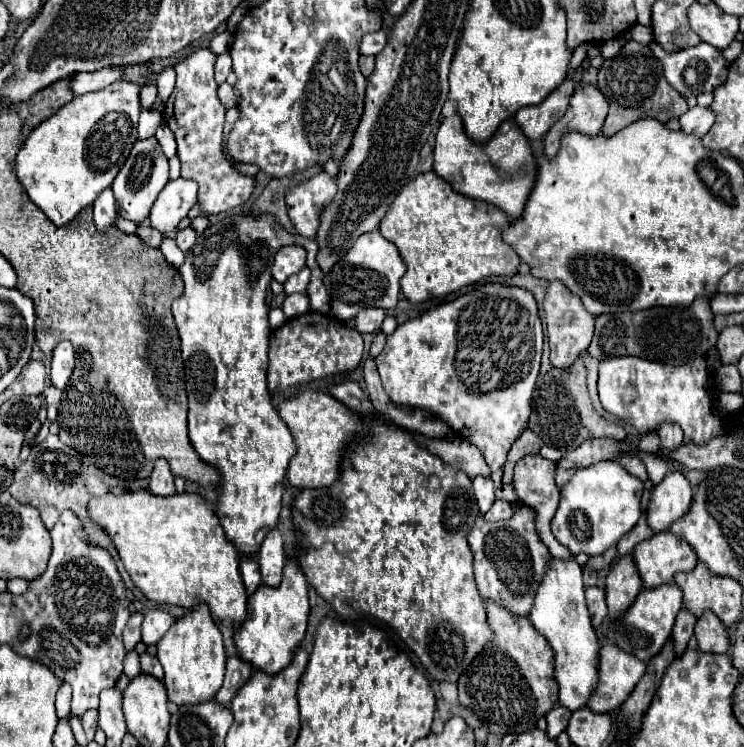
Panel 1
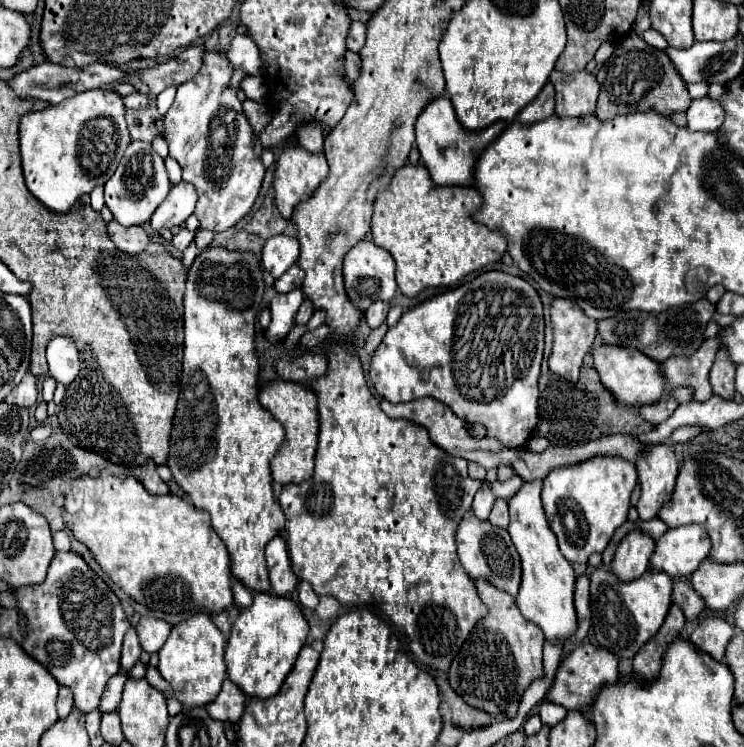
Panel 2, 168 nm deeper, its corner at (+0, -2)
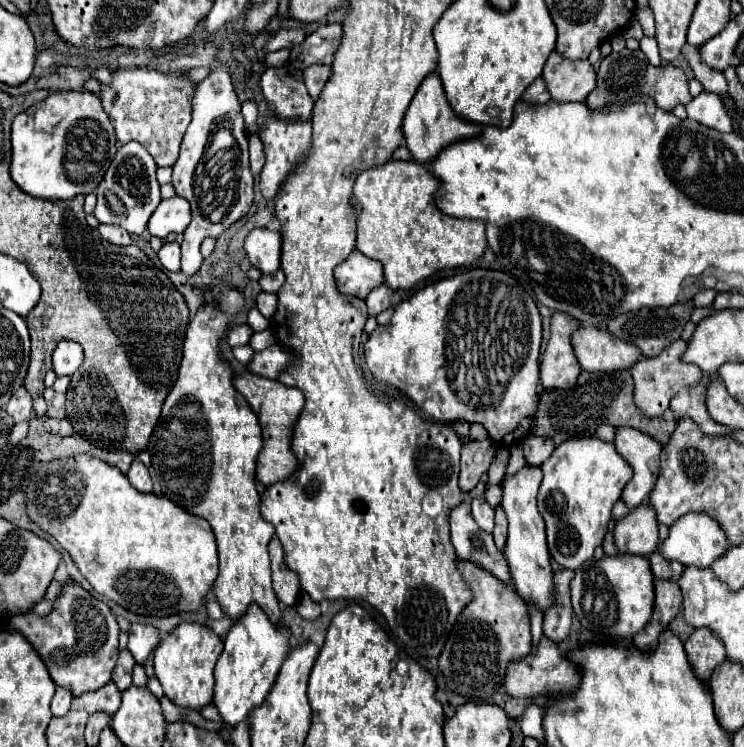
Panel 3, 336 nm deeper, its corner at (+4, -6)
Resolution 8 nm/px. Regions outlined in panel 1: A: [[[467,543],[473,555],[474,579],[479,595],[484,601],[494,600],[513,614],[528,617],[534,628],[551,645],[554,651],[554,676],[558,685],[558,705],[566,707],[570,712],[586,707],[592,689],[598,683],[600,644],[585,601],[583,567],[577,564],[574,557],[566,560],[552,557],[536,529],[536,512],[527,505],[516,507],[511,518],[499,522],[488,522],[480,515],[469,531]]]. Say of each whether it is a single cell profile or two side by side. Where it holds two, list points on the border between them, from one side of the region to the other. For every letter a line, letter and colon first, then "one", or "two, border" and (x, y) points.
A: two, border (552, 557), (534, 592), (533, 605), (528, 612), (528, 616)

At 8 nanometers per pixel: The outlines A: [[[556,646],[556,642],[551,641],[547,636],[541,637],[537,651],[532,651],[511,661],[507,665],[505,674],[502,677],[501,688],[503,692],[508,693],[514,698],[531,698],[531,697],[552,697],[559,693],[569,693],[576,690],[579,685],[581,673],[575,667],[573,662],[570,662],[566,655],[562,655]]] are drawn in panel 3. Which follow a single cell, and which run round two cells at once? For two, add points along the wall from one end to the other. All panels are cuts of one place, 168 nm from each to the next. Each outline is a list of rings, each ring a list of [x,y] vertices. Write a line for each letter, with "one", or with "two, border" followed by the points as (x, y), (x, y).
A: one

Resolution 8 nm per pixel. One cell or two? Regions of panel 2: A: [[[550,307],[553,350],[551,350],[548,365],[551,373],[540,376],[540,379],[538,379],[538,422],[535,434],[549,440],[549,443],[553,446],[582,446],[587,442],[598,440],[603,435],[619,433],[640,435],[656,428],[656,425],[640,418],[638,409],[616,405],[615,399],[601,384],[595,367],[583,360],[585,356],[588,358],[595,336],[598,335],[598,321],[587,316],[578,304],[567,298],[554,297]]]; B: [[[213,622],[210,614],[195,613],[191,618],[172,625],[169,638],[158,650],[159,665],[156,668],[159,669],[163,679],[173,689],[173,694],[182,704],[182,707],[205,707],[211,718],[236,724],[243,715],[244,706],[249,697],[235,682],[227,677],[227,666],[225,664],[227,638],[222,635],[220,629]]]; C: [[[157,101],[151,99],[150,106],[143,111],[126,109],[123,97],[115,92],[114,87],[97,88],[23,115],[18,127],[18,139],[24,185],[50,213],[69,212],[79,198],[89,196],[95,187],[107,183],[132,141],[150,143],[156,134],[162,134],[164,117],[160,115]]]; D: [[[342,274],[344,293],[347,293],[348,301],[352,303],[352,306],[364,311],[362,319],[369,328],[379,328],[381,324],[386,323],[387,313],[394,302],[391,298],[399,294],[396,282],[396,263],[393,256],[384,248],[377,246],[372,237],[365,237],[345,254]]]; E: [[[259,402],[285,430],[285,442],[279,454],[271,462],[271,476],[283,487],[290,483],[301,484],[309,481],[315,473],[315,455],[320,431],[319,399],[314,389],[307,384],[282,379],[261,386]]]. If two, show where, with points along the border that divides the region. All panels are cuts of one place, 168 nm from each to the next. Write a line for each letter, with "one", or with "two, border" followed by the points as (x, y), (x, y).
A: two, border (585, 362), (580, 368), (579, 376), (575, 381), (570, 381), (555, 373), (551, 373)
B: two, border (226, 676), (216, 696), (203, 706)
C: two, border (126, 109), (124, 118), (132, 140)
D: two, border (390, 304), (387, 301), (375, 300), (364, 311)
E: one

